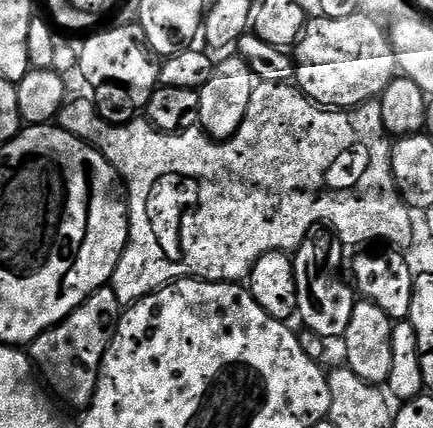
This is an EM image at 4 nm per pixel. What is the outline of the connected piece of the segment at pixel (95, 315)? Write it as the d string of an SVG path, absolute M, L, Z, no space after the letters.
M112 285L101 286L94 294L87 296L87 300L79 304L75 312L71 312L62 322L43 332L43 336L30 342L27 347L34 367L47 386L49 381L48 389L54 395L57 393L67 405L74 406L78 412L88 410L93 403L103 356L111 340L117 335L117 325L122 313L121 301L119 296L115 296Z

